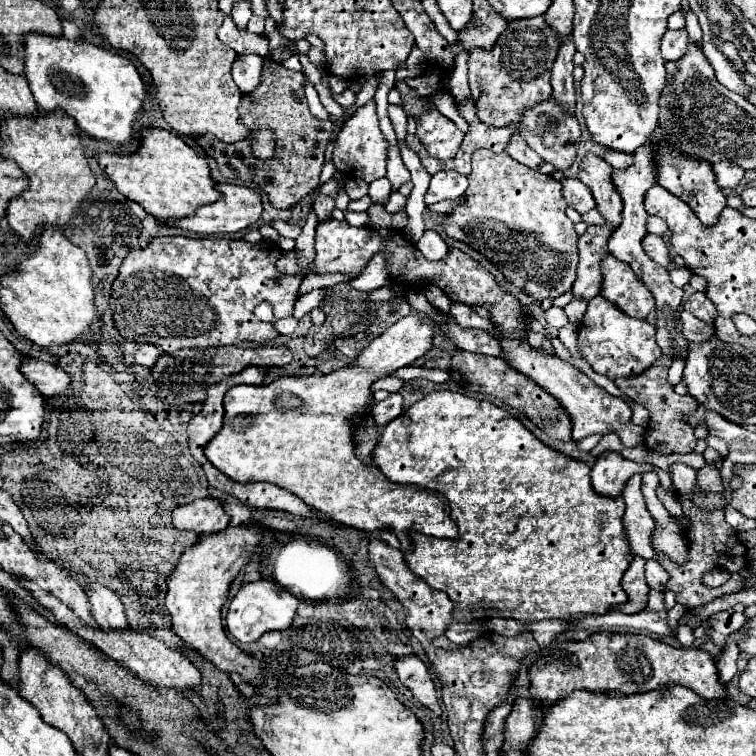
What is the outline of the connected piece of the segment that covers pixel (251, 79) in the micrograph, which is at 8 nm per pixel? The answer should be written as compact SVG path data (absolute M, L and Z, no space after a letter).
M242 55L234 61L232 77L234 77L234 81L242 93L250 93L258 87L262 63L264 63L264 59L258 55Z

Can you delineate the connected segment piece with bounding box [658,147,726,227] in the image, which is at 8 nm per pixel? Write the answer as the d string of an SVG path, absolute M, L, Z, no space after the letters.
M664 147L662 151L658 151L658 185L662 185L670 193L678 195L684 203L688 203L696 213L696 217L706 227L714 225L718 221L718 215L726 207L726 197L722 189L716 185L712 165L698 163L696 159L690 159L690 155L678 155L678 151L670 151L670 147Z

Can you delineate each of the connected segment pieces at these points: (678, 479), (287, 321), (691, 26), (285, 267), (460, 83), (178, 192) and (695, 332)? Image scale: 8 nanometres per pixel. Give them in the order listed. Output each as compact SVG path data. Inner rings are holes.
M674 463L674 465L670 465L668 471L670 471L670 479L672 479L672 489L678 495L678 503L680 503L682 515L684 515L684 519L672 517L672 521L678 523L682 533L688 537L688 559L686 559L686 563L676 565L664 553L660 553L660 551L654 551L654 553L658 555L658 563L668 571L666 589L676 593L676 601L678 603L682 603L688 609L694 609L694 607L706 605L706 603L722 597L722 595L740 591L742 585L744 585L744 577L740 575L740 571L748 567L748 557L746 557L744 543L736 537L736 531L726 523L724 509L718 509L718 511L698 511L698 507L694 507L694 503L690 503L690 491L698 489L696 469L692 469L692 467L684 465L684 463ZM712 567L722 567L722 569L726 569L730 573L730 579L724 585L716 587L716 589L710 589L710 587L702 585L702 581L700 581L702 575L706 571L710 571Z
M292 315L274 321L274 329L276 329L280 335L290 335L290 333L296 329L296 325L298 325L298 321L296 321Z
M684 9L684 15L686 15L686 29L690 33L690 41L696 43L698 47L702 47L702 29L698 25L698 19L692 15L690 9Z
M282 255L280 261L278 261L278 269L280 269L280 273L290 273L290 275L294 275L294 273L302 273L305 275L306 273L304 269L298 267L298 261L296 261L294 255Z
M462 57L456 59L456 67L454 67L454 71L450 73L448 85L450 85L450 93L452 93L452 97L454 97L456 101L464 103L466 99L470 99L470 87L468 87L468 59L462 59Z
M160 127L140 129L140 147L132 153L100 153L98 165L124 197L136 201L158 219L194 215L200 205L220 199L206 159L186 145L182 137Z
M682 311L680 313L682 317L682 325L684 325L684 337L690 341L690 343L702 343L702 341L708 341L710 337L710 325L706 325L704 321L696 319L692 313L688 311Z

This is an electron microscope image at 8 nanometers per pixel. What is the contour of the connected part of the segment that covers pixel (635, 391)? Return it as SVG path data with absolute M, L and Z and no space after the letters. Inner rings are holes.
M650 367L638 377L616 379L614 383L618 385L618 389L624 395L638 401L642 407L646 407L650 411L650 427L644 433L644 445L650 451L660 451L660 453L666 453L666 455L670 455L670 453L692 453L694 451L696 441L698 441L696 435L694 435L694 429L688 423L684 423L682 419L678 419L678 415L694 411L698 407L698 403L690 395L676 395L674 393L674 389L668 385L668 369Z

